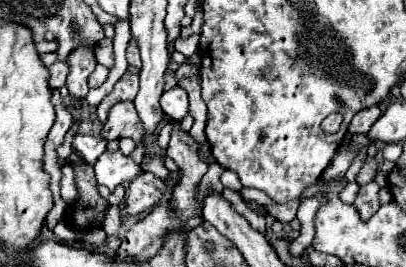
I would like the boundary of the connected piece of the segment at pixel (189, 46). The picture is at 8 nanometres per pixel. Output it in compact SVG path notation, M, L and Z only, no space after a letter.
M192 34L192 36L188 36L188 38L178 36L178 40L174 42L174 50L182 52L186 58L190 58L190 56L196 54L196 50L198 50L198 40L200 40L198 34Z

